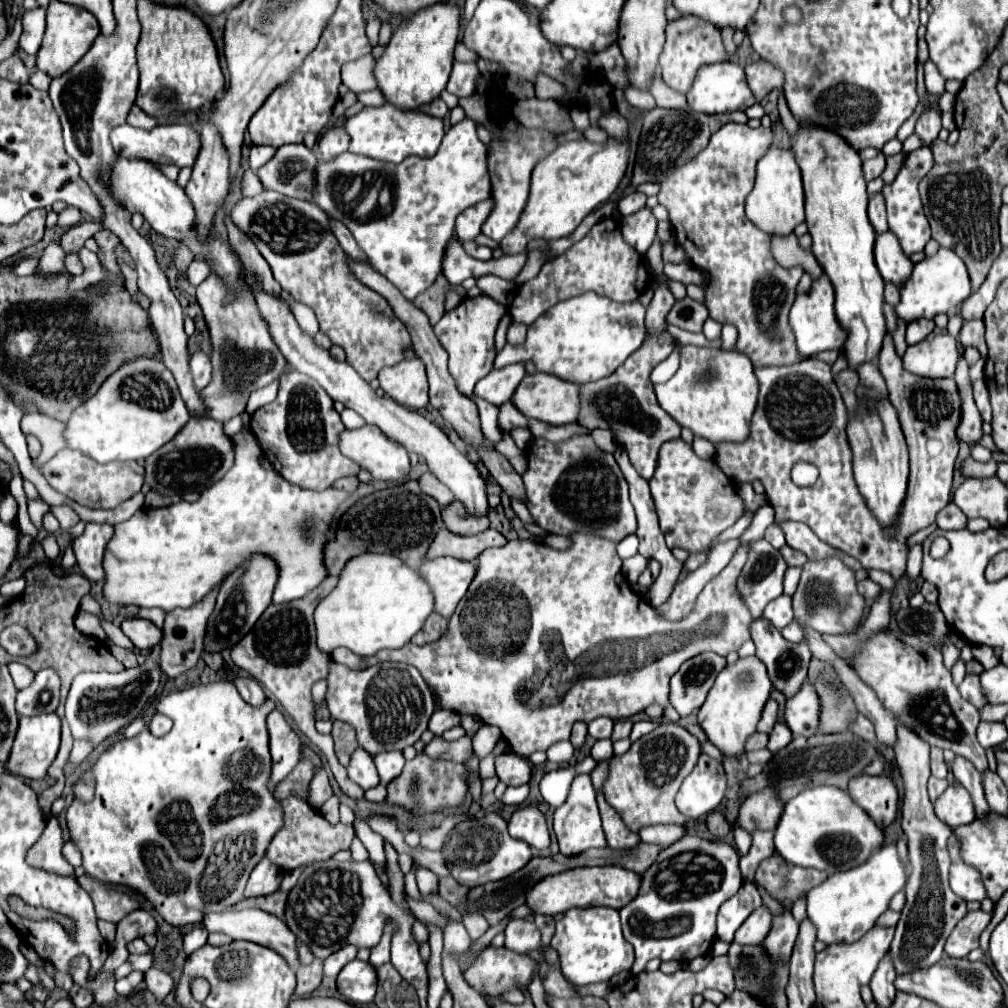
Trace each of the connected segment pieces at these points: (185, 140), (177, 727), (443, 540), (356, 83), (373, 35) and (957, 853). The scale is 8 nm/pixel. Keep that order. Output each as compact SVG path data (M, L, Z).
M125 124L125 126L119 126L111 132L111 142L113 142L115 152L119 152L121 156L147 158L159 166L173 164L177 168L193 166L197 160L197 152L201 148L199 132L189 124L161 124L161 126L155 126L153 130L139 130L139 128Z
M227 680L189 686L185 690L175 690L171 694L163 696L157 704L157 710L169 710L169 718L173 720L171 732L163 738L155 738L149 730L143 730L139 736L121 740L113 748L103 752L101 758L97 760L97 764L93 766L93 774L97 776L95 798L91 802L79 802L79 804L75 800L65 810L69 838L75 842L75 846L79 848L79 852L83 856L85 874L103 882L103 884L119 884L119 886L127 886L127 888L139 892L153 906L153 910L171 926L199 924L205 918L205 914L223 912L223 910L229 910L231 906L235 906L237 902L241 902L251 870L265 856L265 848L269 846L269 840L277 834L277 830L281 830L281 824L283 824L281 802L269 790L271 756L269 756L269 734L267 734L265 718L273 708L275 708L273 700L267 700L265 704L261 704L261 708L253 708L239 696L237 688L233 688L233 684Z
M441 528L437 536L433 538L433 544L429 546L425 560L437 558L437 556L451 556L457 560L475 560L483 550L493 546L503 546L503 544L505 544L505 536L493 528L475 536L459 536L449 532L447 528Z
M361 56L359 60L345 64L341 70L341 78L343 84L351 90L351 92L367 92L367 90L375 90L377 88L377 80L373 76L373 56Z
M370 18L366 25L366 35L372 47L378 45L379 30L381 28L381 22L377 18Z
M953 834L949 838L949 856L951 856L951 888L957 896L963 900L985 900L987 892L981 880L981 874L977 874L977 868L965 864L961 860L961 848L959 840Z

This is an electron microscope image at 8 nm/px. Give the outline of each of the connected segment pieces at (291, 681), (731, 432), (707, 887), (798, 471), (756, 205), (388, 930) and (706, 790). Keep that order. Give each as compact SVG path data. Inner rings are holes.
M325 578L321 586L317 586L313 592L309 592L303 598L291 600L287 604L271 604L261 614L257 624L231 648L231 660L237 668L253 676L283 706L283 710L295 720L297 728L309 738L309 742L321 750L343 794L353 800L361 800L363 790L357 784L353 784L353 780L349 780L347 770L335 758L333 738L319 734L315 730L315 704L311 700L311 686L317 680L327 678L329 662L331 662L331 656L323 654L315 644L313 612L315 612L317 602L325 598L333 590L335 584L337 584L337 578Z
M681 348L681 366L671 380L655 386L659 406L681 426L689 428L693 436L705 438L713 444L741 442L749 436L751 416L757 406L759 384L753 374L751 360L737 350L721 348Z
M687 834L679 842L663 848L661 856L651 864L651 868L641 874L639 894L627 906L619 910L623 936L635 948L635 962L629 972L635 976L641 974L645 970L645 964L653 958L689 962L697 956L703 956L703 944L707 954L715 940L717 910L725 900L737 894L741 884L743 884L743 878L739 872L739 852L735 850L733 844L727 844L723 840L705 840L705 838Z
M797 464L797 466L793 468L791 476L793 476L793 482L795 482L797 486L809 486L809 484L815 482L817 472L815 472L815 468L811 468L811 466L807 466L807 464Z
M771 146L769 152L757 164L757 180L753 190L745 200L745 214L747 218L757 224L761 230L769 232L771 236L787 236L793 232L797 224L803 222L803 182L799 166L793 158L793 152L787 148Z
M385 922L385 932L381 936L381 942L377 946L371 948L371 964L373 966L381 966L385 962L389 962L389 944L391 944L391 936L395 932L395 922Z
M701 754L693 772L683 780L675 796L675 804L687 820L705 818L719 806L725 796L725 788L727 778L723 766L707 754Z

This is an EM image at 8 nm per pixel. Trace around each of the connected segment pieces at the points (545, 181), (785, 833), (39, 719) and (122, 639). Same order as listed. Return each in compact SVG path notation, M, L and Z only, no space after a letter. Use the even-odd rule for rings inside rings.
M585 138L559 144L555 152L535 166L531 176L531 194L521 212L521 220L499 244L503 254L521 254L525 252L527 242L535 238L551 242L569 236L589 212L593 212L617 190L627 168L627 156L627 142L613 138L609 138L607 144L593 144Z
M835 786L807 788L785 804L779 826L775 828L775 850L787 862L803 868L817 868L827 874L861 866L883 846L883 830L873 824L861 806L857 806L845 790Z
M41 714L41 716L23 716L19 718L19 730L13 742L13 752L5 762L5 772L13 776L21 776L27 780L41 780L47 776L47 768L55 760L59 752L59 736L61 736L61 720L55 714Z
M101 616L101 626L103 626L103 630L105 630L107 638L109 638L113 644L133 650L133 644L131 644L131 640L129 640L129 638L127 638L127 636L121 632L121 628L119 628L115 622L111 622L111 620L107 620L107 618L103 618L103 616Z

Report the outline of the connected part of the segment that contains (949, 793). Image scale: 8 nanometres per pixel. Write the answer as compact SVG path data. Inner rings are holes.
M961 784L949 786L935 802L935 814L939 820L949 824L949 828L959 828L975 820L975 808L969 792Z

